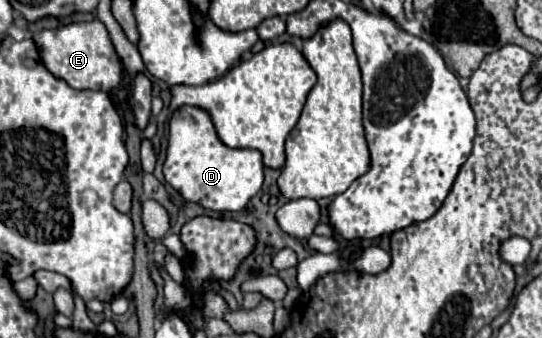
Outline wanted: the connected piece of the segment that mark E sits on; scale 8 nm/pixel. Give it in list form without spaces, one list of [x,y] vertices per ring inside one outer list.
[[[94,19],[90,23],[72,23],[60,29],[46,29],[34,35],[40,49],[42,63],[60,79],[64,79],[72,89],[98,89],[110,91],[120,85],[120,59],[108,37],[106,27]]]

